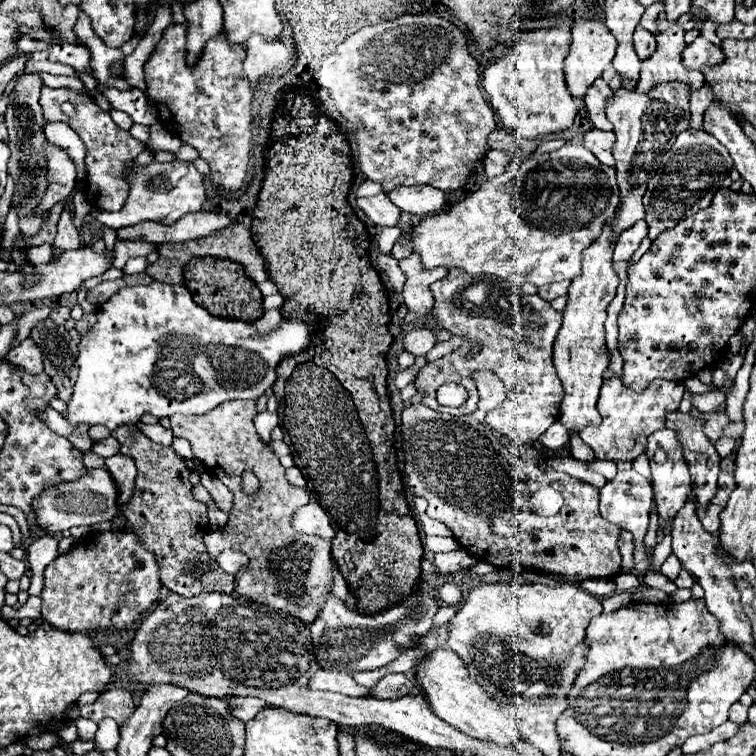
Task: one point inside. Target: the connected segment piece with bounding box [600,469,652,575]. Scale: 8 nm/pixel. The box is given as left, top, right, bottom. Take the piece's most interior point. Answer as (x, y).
(626, 500)

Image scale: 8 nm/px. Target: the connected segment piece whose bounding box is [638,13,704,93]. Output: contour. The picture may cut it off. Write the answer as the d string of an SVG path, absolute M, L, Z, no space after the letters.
M664 13L656 23L660 27L660 35L656 35L658 47L652 59L642 61L638 91L650 93L658 83L670 81L686 83L690 87L690 93L698 91L704 83L704 77L702 73L686 71L682 65L682 51L686 47L682 27L678 23L668 23L668 19L664 19Z

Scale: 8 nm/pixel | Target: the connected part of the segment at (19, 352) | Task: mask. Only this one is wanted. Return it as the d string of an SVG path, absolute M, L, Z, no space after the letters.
M26 339L18 347L14 347L4 357L4 361L14 365L14 367L20 367L20 369L28 371L30 375L38 375L42 371L42 353L36 347L36 343L32 343L32 339Z

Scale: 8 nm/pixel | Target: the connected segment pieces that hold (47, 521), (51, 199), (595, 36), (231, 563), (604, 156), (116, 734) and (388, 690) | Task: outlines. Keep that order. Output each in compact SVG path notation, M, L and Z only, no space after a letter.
M88 469L78 481L58 483L46 487L36 501L32 501L32 511L36 515L36 525L42 533L58 535L74 525L94 525L110 521L118 515L116 507L116 485L106 469Z
M48 143L48 191L40 203L40 211L48 211L50 207L54 207L56 203L64 201L76 187L76 169L74 163L68 159L68 155L64 155L64 151L60 151L58 147Z
M578 19L574 29L572 29L572 45L570 45L570 55L564 61L564 71L566 71L566 87L572 99L584 99L588 87L608 69L608 65L614 59L616 51L616 39L614 35L594 19Z
M228 549L228 551L222 551L218 555L218 563L224 571L228 573L238 573L246 563L248 563L248 557L242 553L242 551L236 551L236 549Z
M590 129L584 133L584 147L590 149L600 163L612 167L612 143L614 135L612 131L600 131L600 129Z
M110 717L102 719L98 723L98 731L96 731L96 749L98 751L106 751L106 749L114 749L114 745L118 745L120 741L120 731L118 731L118 723Z
M390 673L384 679L380 679L364 697L374 699L398 699L408 695L414 689L414 681L406 677L404 673Z

